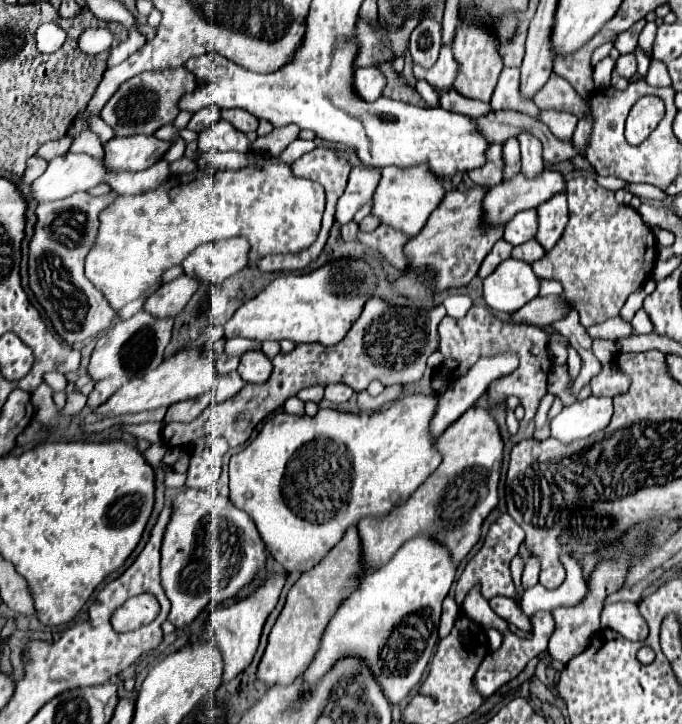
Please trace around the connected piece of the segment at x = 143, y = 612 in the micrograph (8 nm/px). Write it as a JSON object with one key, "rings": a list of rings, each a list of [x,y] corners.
{"rings":[[[136,595],[128,599],[118,611],[112,615],[112,627],[118,633],[126,633],[150,623],[158,615],[158,601],[154,595]]]}

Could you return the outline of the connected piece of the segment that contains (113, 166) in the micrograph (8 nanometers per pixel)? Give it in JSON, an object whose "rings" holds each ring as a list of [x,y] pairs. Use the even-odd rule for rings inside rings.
{"rings":[[[132,135],[132,137],[112,137],[108,143],[104,143],[104,165],[108,171],[138,171],[154,165],[158,159],[164,157],[168,151],[168,141],[158,141],[156,137],[148,135]]]}

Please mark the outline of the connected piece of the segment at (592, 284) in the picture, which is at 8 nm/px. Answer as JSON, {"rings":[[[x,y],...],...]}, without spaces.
{"rings":[[[574,177],[566,183],[568,193],[568,207],[570,207],[570,221],[556,243],[554,249],[550,249],[542,259],[532,263],[532,269],[538,277],[556,279],[564,287],[564,297],[568,303],[572,303],[580,313],[580,323],[584,327],[590,327],[594,323],[602,323],[610,317],[616,317],[624,301],[630,293],[640,289],[652,275],[652,269],[656,265],[656,237],[654,231],[644,219],[638,215],[636,209],[628,205],[620,205],[614,199],[614,191],[608,191],[600,185],[596,185],[594,177]]]}

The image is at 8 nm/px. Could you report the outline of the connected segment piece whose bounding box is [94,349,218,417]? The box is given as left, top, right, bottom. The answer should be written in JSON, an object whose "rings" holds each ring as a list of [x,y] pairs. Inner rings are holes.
{"rings":[[[200,349],[178,351],[174,357],[164,359],[154,371],[148,371],[146,375],[124,383],[106,403],[96,407],[94,413],[102,417],[118,417],[118,415],[128,415],[128,413],[158,409],[158,407],[170,407],[178,401],[200,397],[202,393],[214,389],[216,385],[218,385],[218,375],[214,371],[214,357],[202,357]]]}

